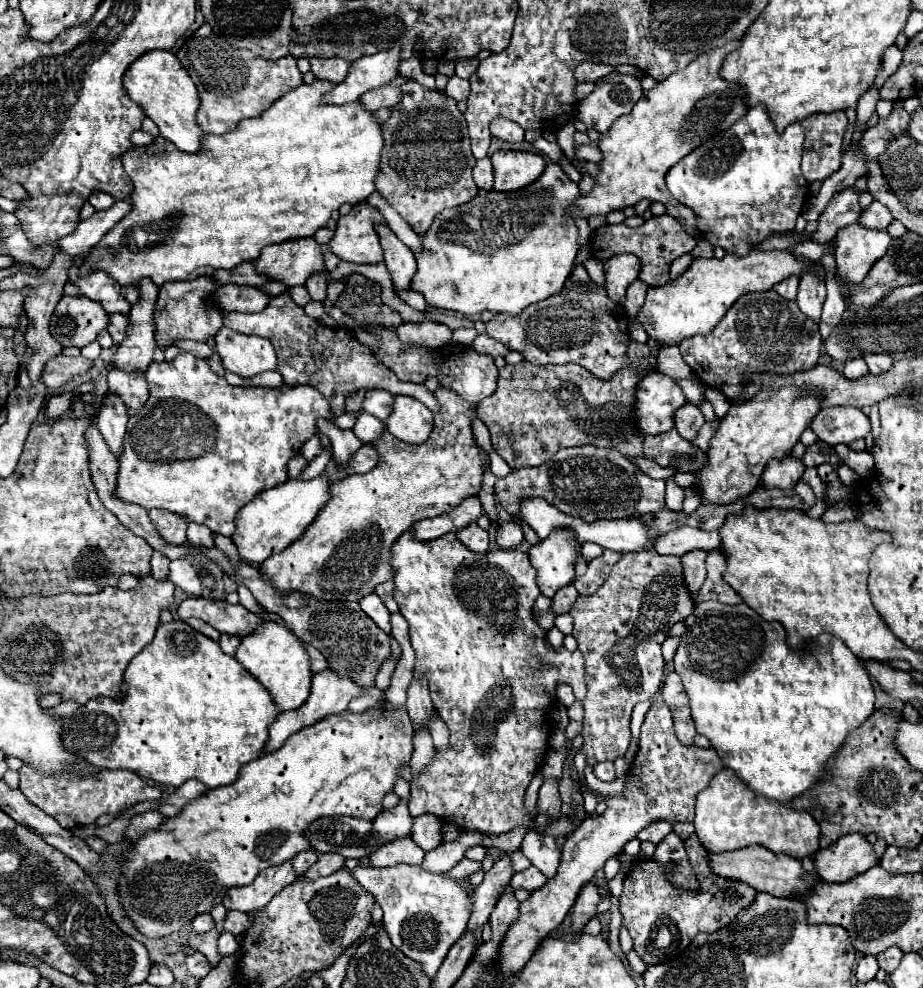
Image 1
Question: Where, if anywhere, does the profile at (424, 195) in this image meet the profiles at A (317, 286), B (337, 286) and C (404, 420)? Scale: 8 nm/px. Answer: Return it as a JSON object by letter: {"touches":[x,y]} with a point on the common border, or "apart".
{"A":"apart","B":"apart","C":"apart"}

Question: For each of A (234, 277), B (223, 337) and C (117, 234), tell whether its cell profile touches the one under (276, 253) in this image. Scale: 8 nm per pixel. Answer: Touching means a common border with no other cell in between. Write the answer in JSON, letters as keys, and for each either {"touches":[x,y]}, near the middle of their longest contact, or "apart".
{"A":{"touches":[259,272]},"B":"apart","C":{"touches":[282,242]}}

